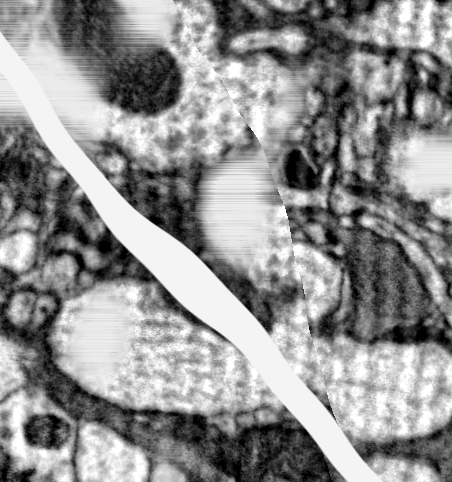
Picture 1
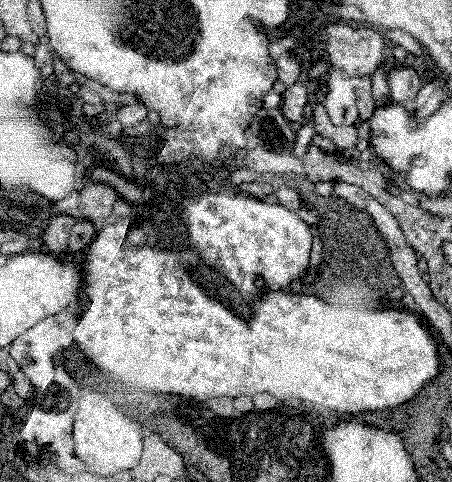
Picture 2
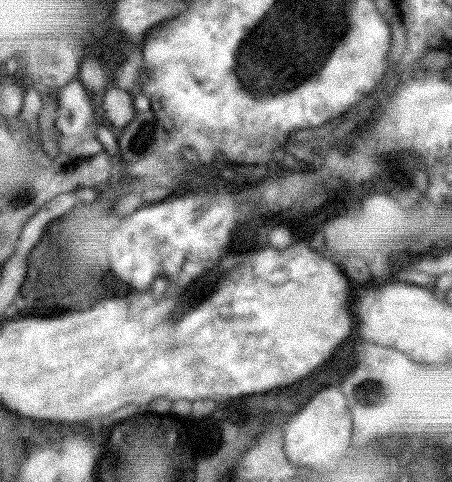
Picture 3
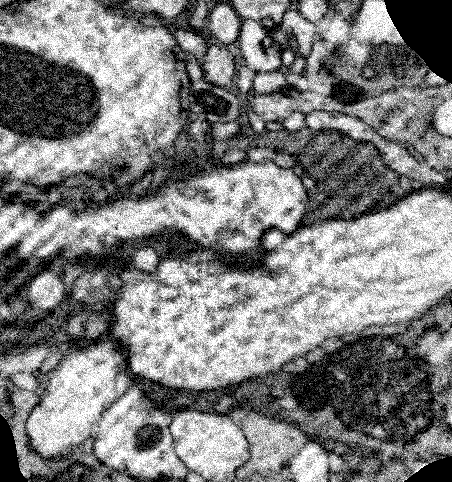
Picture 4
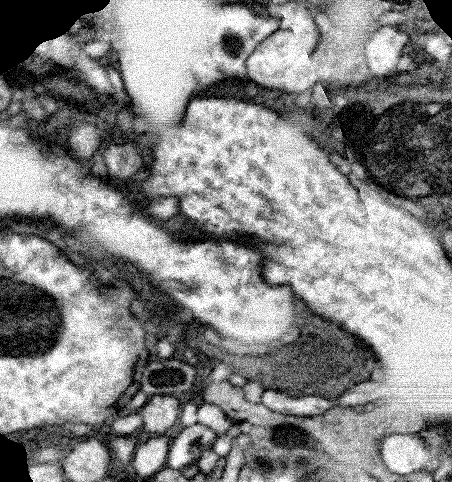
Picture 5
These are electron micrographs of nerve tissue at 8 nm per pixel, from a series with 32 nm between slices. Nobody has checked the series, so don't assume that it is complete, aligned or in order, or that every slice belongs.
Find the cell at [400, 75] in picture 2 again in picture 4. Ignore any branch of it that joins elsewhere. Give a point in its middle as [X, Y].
[312, 6]

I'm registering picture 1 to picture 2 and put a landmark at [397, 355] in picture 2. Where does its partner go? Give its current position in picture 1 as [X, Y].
[431, 384]

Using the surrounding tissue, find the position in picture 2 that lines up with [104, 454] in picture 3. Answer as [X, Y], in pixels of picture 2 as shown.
[321, 447]

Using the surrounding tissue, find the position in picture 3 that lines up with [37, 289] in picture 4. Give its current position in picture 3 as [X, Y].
[389, 208]

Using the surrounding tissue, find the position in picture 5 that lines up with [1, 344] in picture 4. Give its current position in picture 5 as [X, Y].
[61, 75]

